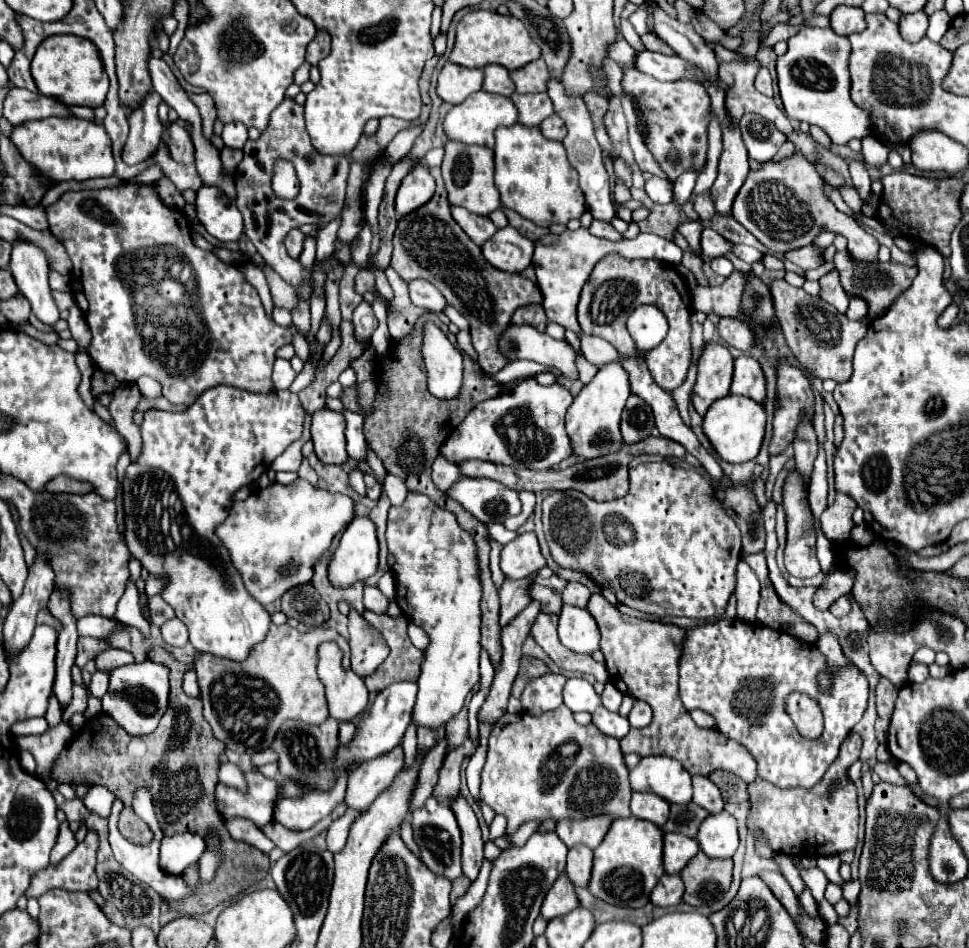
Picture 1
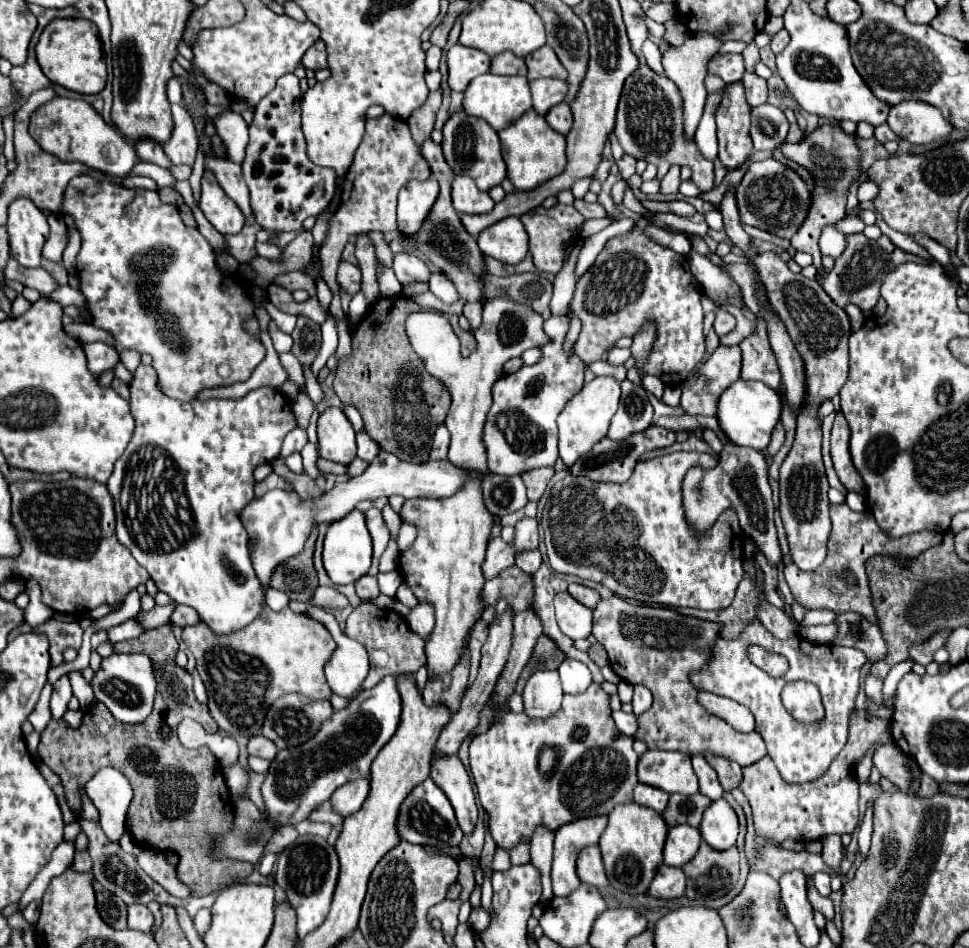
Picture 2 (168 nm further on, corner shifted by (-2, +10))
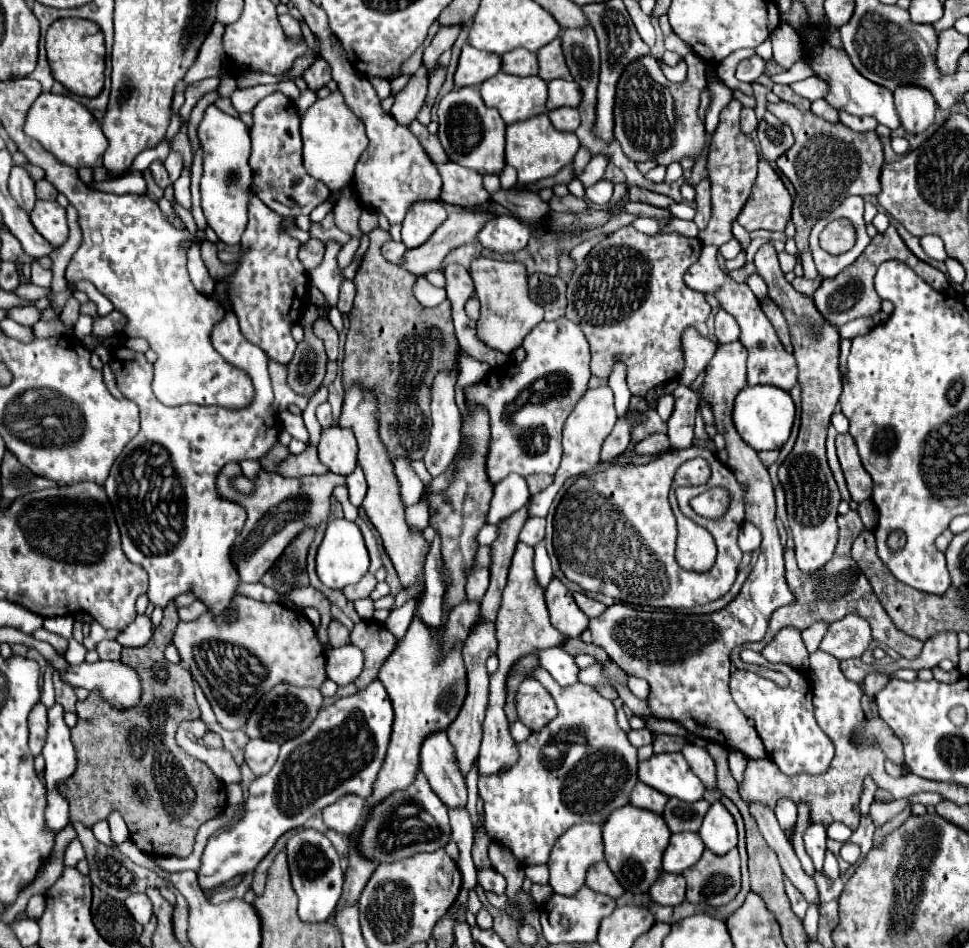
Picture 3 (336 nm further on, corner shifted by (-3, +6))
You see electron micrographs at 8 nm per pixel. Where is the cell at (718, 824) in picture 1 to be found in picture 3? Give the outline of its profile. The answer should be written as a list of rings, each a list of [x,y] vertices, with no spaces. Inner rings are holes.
[[[715,801],[699,829],[699,835],[703,837],[703,843],[713,853],[729,853],[729,849],[737,847],[737,827],[731,817],[731,813],[721,805],[721,801]]]

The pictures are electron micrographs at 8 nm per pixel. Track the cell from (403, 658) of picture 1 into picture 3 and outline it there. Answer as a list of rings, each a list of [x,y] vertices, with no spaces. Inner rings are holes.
[[[359,621],[353,627],[351,643],[359,647],[365,655],[365,669],[353,681],[359,689],[365,689],[369,683],[377,679],[381,665],[389,659],[389,653],[393,653],[397,641],[399,639],[383,623],[377,621]]]

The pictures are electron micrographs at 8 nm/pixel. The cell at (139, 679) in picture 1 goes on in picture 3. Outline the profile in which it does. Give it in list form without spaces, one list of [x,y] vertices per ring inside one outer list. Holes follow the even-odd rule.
[[[97,661],[69,667],[61,679],[67,685],[99,691],[113,709],[133,709],[141,701],[141,677],[123,661]]]

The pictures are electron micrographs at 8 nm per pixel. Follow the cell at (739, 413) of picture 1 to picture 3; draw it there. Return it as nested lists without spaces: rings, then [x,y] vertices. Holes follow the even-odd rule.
[[[755,385],[741,389],[735,405],[733,405],[733,425],[741,439],[753,447],[755,451],[765,449],[781,449],[787,441],[795,419],[795,405],[787,391],[773,385]]]

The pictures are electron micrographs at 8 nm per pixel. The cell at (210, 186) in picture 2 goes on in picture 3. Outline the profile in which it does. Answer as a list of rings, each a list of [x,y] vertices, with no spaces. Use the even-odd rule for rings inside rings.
[[[215,105],[205,109],[199,125],[199,141],[203,145],[203,177],[201,177],[201,205],[207,225],[217,233],[219,241],[227,245],[237,245],[247,225],[247,199],[251,193],[251,169],[249,153],[251,139],[249,129],[239,117],[227,115]]]

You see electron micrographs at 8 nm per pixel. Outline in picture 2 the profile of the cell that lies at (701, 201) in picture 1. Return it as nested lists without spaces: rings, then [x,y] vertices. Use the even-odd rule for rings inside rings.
[[[640,65],[624,83],[614,135],[628,155],[654,163],[658,167],[658,179],[668,173],[668,165],[688,165],[692,169],[692,181],[706,193],[714,187],[714,165],[702,157],[694,139],[684,137],[682,111],[682,95],[676,83],[666,75],[654,73],[648,65]]]

